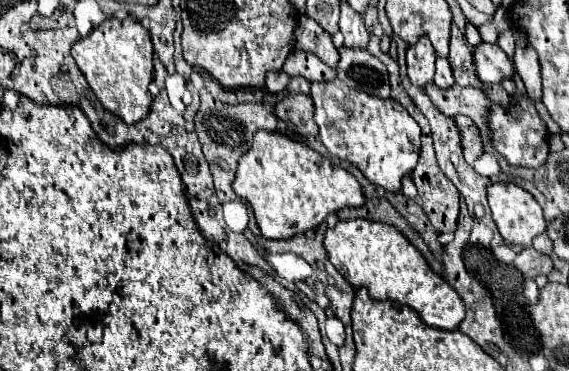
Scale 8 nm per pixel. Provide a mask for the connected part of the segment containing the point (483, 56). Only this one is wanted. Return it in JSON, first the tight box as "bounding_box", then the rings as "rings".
{"bounding_box":[475,43,517,83],"rings":[[[481,43],[475,49],[475,67],[479,71],[481,81],[489,83],[501,83],[505,77],[515,77],[517,69],[505,55],[505,51],[499,45]]]}

